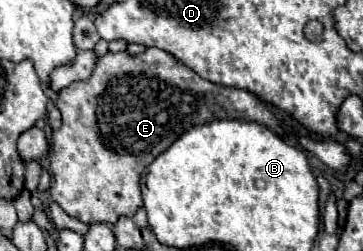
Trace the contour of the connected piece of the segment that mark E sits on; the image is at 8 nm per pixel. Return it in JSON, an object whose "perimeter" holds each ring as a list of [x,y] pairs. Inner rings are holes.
{"perimeter":[[[146,49],[140,55],[106,53],[98,59],[90,79],[76,81],[58,93],[56,107],[62,113],[60,129],[52,131],[50,143],[50,197],[74,219],[82,223],[114,225],[120,215],[132,217],[142,207],[140,177],[146,167],[166,151],[182,133],[208,119],[256,121],[282,135],[278,119],[250,91],[216,85],[202,79],[192,69],[160,49]]]}

